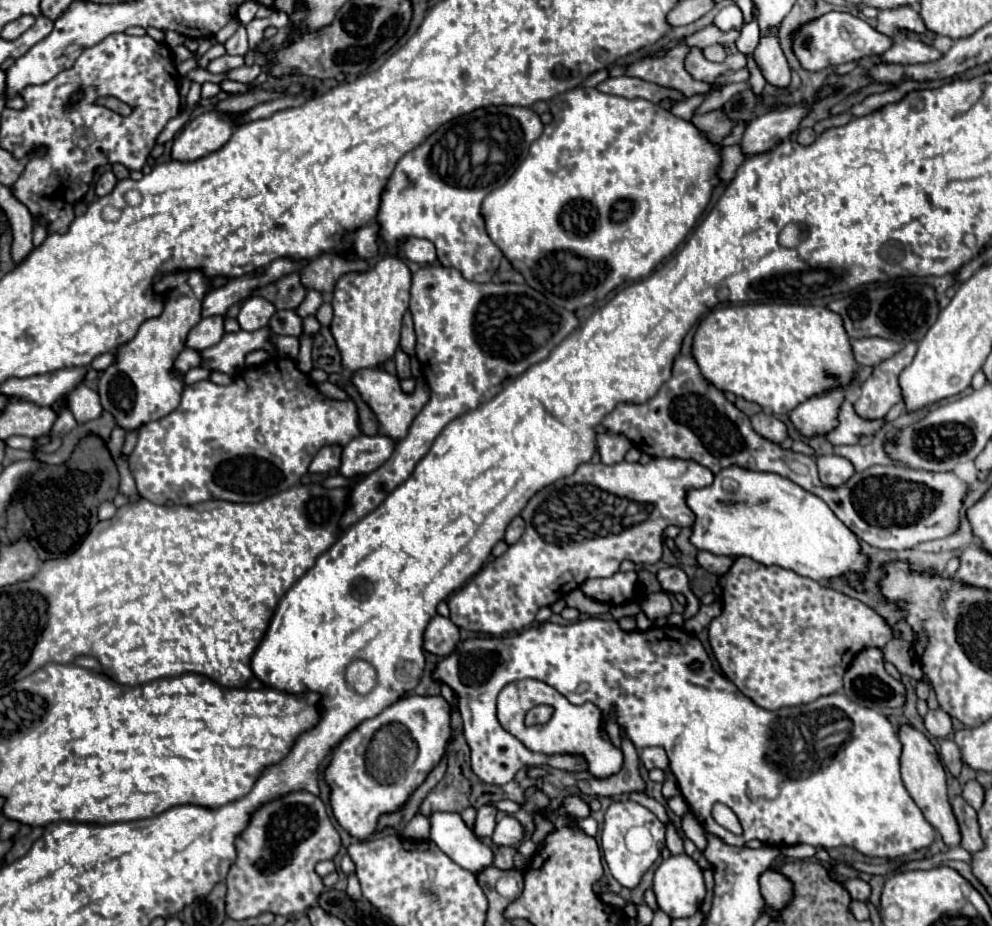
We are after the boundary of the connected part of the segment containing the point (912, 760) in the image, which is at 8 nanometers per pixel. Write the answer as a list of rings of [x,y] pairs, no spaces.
[[[904,725],[898,731],[898,735],[900,735],[900,743],[902,743],[902,781],[904,781],[910,797],[922,809],[926,821],[940,833],[942,841],[948,847],[960,845],[960,827],[958,827],[958,821],[952,813],[952,807],[948,803],[946,773],[944,773],[944,767],[940,763],[940,757],[936,753],[936,749],[928,741],[928,737],[924,733],[920,733],[918,729],[914,729],[914,727]]]

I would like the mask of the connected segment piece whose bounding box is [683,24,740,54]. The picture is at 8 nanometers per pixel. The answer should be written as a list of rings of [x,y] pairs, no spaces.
[[[711,24],[699,32],[684,37],[683,41],[688,45],[688,47],[696,46],[700,47],[700,49],[704,49],[716,43],[721,44],[721,42],[724,42],[723,47],[726,53],[734,54],[738,52],[734,42],[739,38],[739,36],[739,31],[731,30],[729,32],[723,32],[714,24]]]

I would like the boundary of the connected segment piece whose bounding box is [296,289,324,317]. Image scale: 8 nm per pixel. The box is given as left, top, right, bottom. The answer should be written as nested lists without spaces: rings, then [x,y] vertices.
[[[310,289],[310,291],[306,293],[306,299],[302,301],[302,305],[300,305],[296,311],[298,311],[298,315],[300,315],[300,317],[314,315],[314,313],[318,311],[318,307],[322,305],[322,301],[324,301],[322,293],[320,293],[320,291],[314,291],[314,289]]]

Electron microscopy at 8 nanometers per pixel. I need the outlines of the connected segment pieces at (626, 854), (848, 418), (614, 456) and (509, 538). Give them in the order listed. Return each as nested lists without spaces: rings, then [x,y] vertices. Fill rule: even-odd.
[[[628,799],[628,801],[616,801],[616,803],[612,803],[612,805],[608,807],[608,811],[606,811],[604,829],[602,829],[602,853],[604,853],[604,859],[606,859],[608,867],[610,867],[612,877],[614,877],[622,887],[634,891],[634,889],[640,885],[640,881],[642,881],[642,877],[646,875],[646,871],[648,871],[648,869],[654,865],[654,861],[658,859],[658,855],[660,855],[660,851],[662,851],[662,847],[664,847],[664,837],[666,837],[666,825],[664,825],[662,821],[658,821],[658,817],[656,817],[652,811],[648,811],[646,807],[642,807],[640,803],[630,801],[630,799]],[[636,825],[648,827],[650,833],[652,833],[652,837],[654,837],[654,849],[650,849],[650,851],[646,851],[646,853],[640,853],[640,855],[630,853],[630,851],[626,849],[626,845],[624,845],[624,835],[626,835],[626,831],[628,831],[630,827],[636,827]]]
[[[842,401],[838,411],[838,427],[828,431],[824,439],[832,445],[854,445],[862,435],[874,435],[882,429],[882,421],[866,421],[860,419],[850,401]]]
[[[608,433],[598,435],[600,459],[606,465],[614,465],[614,463],[624,461],[624,455],[626,455],[626,451],[630,447],[632,447],[632,443],[626,437],[622,437],[622,435],[608,435]]]
[[[518,515],[518,517],[514,517],[514,519],[512,519],[512,523],[508,525],[504,541],[506,541],[508,545],[514,545],[514,543],[522,537],[522,531],[524,531],[524,519]]]

